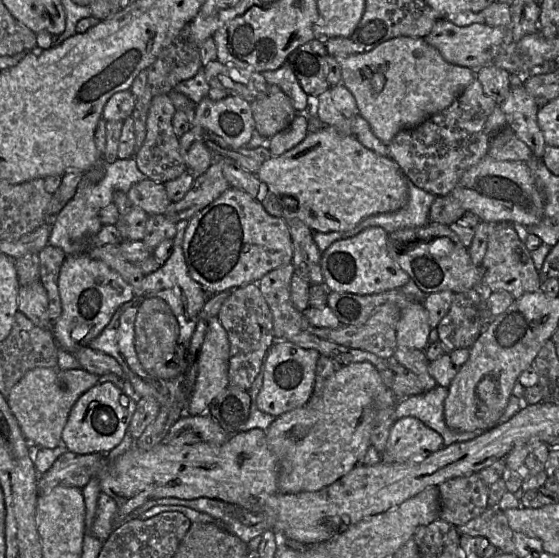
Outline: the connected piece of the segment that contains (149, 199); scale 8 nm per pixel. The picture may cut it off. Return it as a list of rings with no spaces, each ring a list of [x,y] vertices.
[[[148,178],[133,184],[126,195],[133,206],[143,209],[148,215],[164,214],[171,204],[164,184]]]

